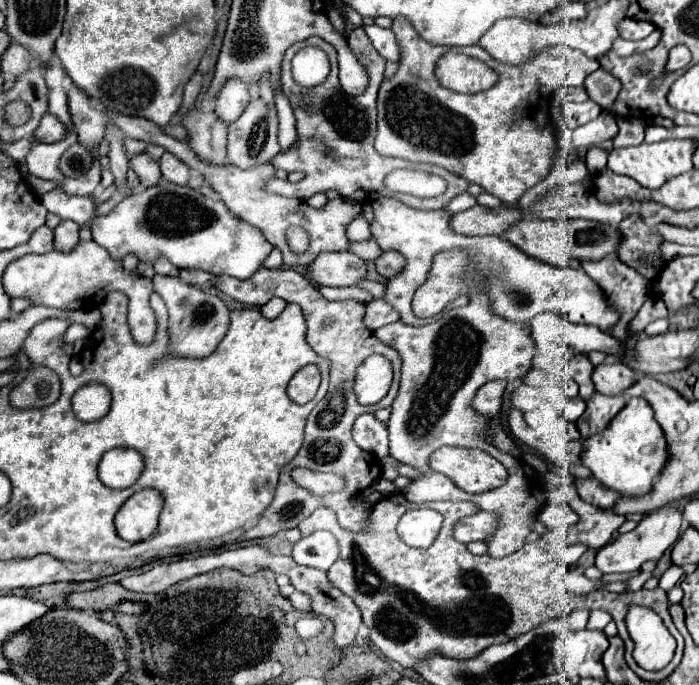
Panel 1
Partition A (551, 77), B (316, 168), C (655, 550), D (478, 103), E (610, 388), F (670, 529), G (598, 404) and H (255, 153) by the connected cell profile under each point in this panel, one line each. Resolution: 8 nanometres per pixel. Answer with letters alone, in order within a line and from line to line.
A D
B
C F
E
G
H

